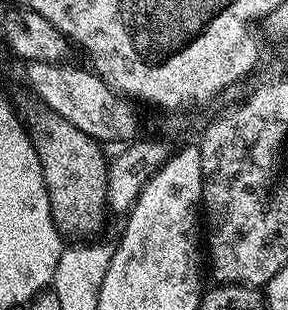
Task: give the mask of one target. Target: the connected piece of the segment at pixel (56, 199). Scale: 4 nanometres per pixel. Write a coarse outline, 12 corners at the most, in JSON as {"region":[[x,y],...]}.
{"region":[[42,104],[25,114],[55,227],[102,228],[109,158]]}

